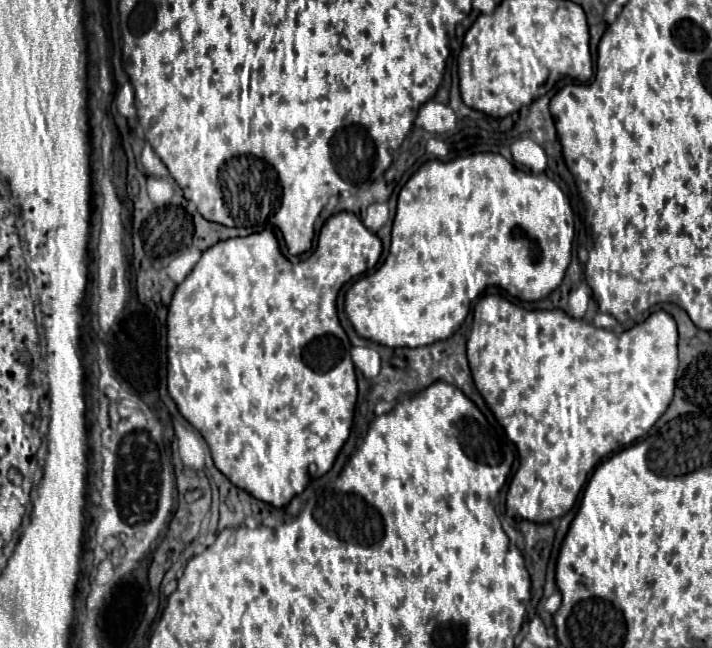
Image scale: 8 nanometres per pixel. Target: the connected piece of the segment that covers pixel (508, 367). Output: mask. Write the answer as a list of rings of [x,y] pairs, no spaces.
[[[487,295],[479,298],[473,307],[473,329],[467,339],[467,359],[473,373],[473,381],[495,413],[497,421],[505,427],[507,437],[515,443],[519,453],[519,469],[513,475],[507,491],[507,515],[513,519],[529,519],[535,523],[547,523],[551,519],[563,517],[575,503],[581,487],[587,483],[589,475],[593,473],[595,465],[607,457],[613,451],[619,451],[627,445],[631,445],[635,439],[645,435],[651,425],[665,413],[674,396],[677,380],[677,325],[675,319],[665,311],[651,313],[643,323],[623,331],[619,337],[611,331],[597,331],[595,327],[583,323],[583,319],[573,319],[561,309],[553,311],[527,311],[523,307],[517,307],[515,303],[507,301],[499,295]]]

